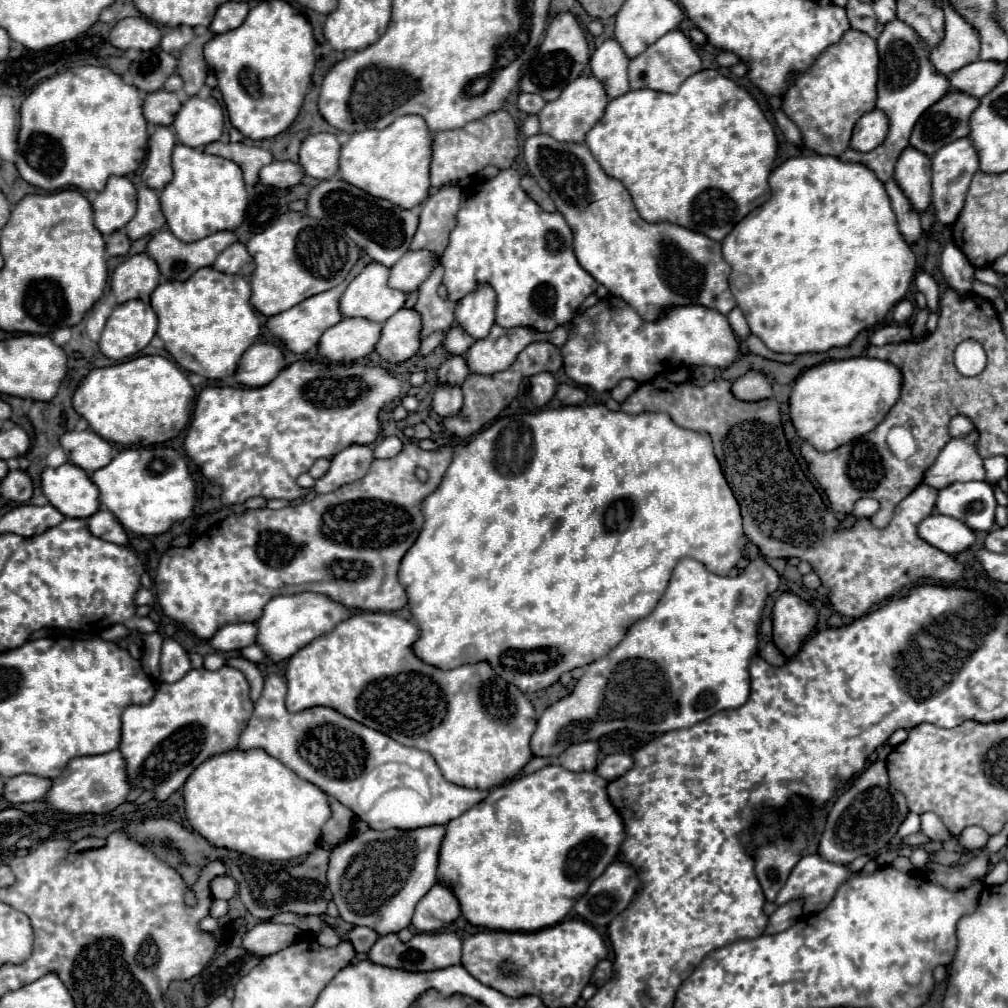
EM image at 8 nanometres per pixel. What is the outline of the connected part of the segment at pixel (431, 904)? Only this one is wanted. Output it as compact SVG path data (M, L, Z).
M434 884L432 890L418 902L412 926L418 932L430 934L448 928L460 916L460 906L450 888Z

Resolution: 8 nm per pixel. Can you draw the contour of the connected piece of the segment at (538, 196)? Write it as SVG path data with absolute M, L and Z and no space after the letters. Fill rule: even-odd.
M524 176L524 178L522 178L522 190L524 190L542 210L546 210L546 212L554 212L554 210L556 210L552 198L538 186L538 182L536 182L532 176Z

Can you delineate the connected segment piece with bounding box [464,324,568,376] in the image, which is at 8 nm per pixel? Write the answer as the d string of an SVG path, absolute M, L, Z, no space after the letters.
M492 326L492 332L484 340L476 340L466 352L466 364L472 374L496 374L512 366L514 358L530 344L538 340L548 340L564 346L568 340L568 326L558 326L554 332L538 332L534 328L502 328Z

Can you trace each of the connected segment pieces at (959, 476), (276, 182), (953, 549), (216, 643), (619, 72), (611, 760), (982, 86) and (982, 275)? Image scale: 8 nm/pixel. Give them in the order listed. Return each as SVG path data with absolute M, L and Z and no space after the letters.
M972 432L964 440L950 440L944 450L938 454L936 462L924 472L924 484L942 490L954 482L984 480L982 458L976 452L978 432Z
M272 162L268 166L262 166L260 170L260 182L264 186L274 188L290 188L300 184L302 180L302 168L294 162Z
M932 514L930 518L926 518L918 526L918 534L934 548L952 556L970 548L976 542L976 534L972 528L968 528L960 520L942 514Z
M230 624L222 626L218 634L210 640L210 646L218 652L238 652L250 644L254 644L256 638L256 624Z
M612 38L600 44L590 58L590 72L596 80L604 84L604 90L610 100L630 90L626 68L628 68L628 58L622 54L618 42Z
M616 752L616 754L608 754L608 758L604 758L598 768L596 774L602 776L604 780L614 780L620 778L626 770L630 770L632 766L632 758L626 752Z
M976 60L948 76L950 88L970 94L974 98L982 98L1002 80L1004 70L1006 70L1006 64Z
M978 268L976 270L976 280L986 282L986 284L996 286L996 288L1004 288L1004 282L1000 280L1000 276L992 268Z

